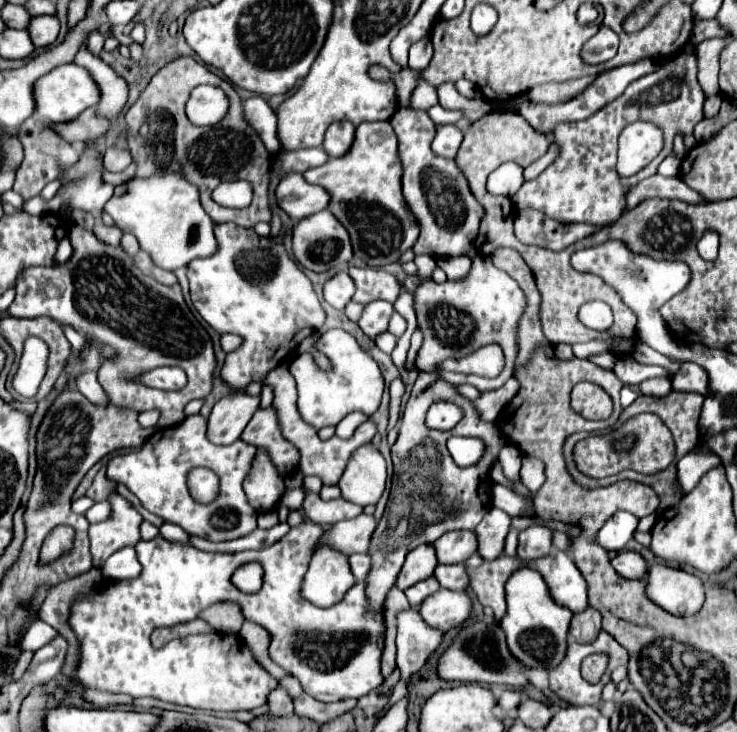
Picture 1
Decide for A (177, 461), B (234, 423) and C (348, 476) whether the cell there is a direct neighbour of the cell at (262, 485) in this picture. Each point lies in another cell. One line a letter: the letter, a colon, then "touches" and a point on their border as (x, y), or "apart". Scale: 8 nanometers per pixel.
A: touches (244, 481)
B: apart
C: apart

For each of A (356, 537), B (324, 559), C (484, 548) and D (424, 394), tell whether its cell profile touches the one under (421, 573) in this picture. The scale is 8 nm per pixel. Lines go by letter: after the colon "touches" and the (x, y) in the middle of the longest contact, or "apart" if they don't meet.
A: apart
B: apart
C: apart
D: touches (405, 559)

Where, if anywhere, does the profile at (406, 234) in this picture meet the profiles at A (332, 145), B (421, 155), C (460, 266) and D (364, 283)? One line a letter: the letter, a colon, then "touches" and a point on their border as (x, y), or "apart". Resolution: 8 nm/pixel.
A: touches (346, 149)
B: touches (401, 186)
C: apart
D: touches (373, 267)

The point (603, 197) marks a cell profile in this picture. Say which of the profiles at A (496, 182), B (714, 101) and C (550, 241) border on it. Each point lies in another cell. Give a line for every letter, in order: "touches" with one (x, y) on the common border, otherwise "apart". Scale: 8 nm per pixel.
A: touches (517, 190)
B: touches (703, 106)
C: touches (557, 220)

